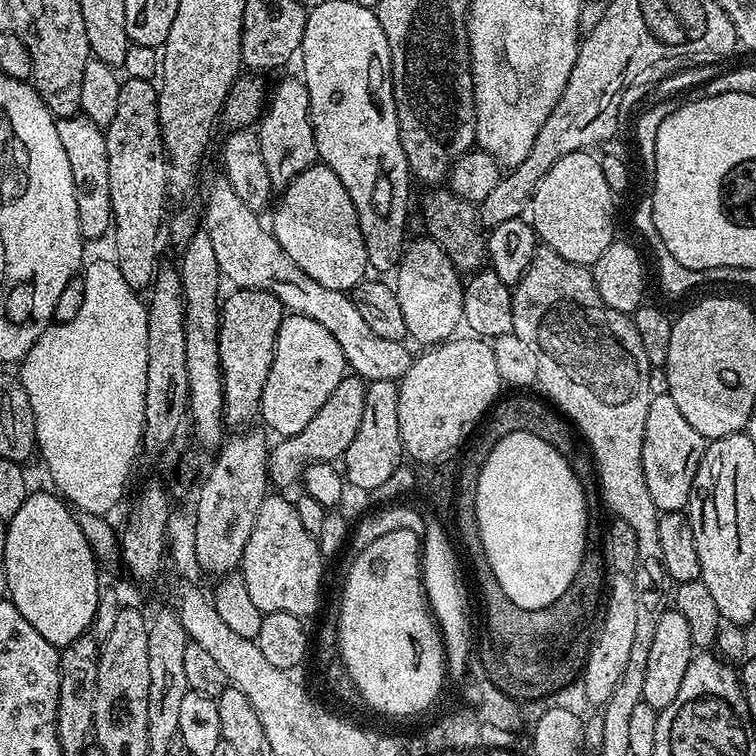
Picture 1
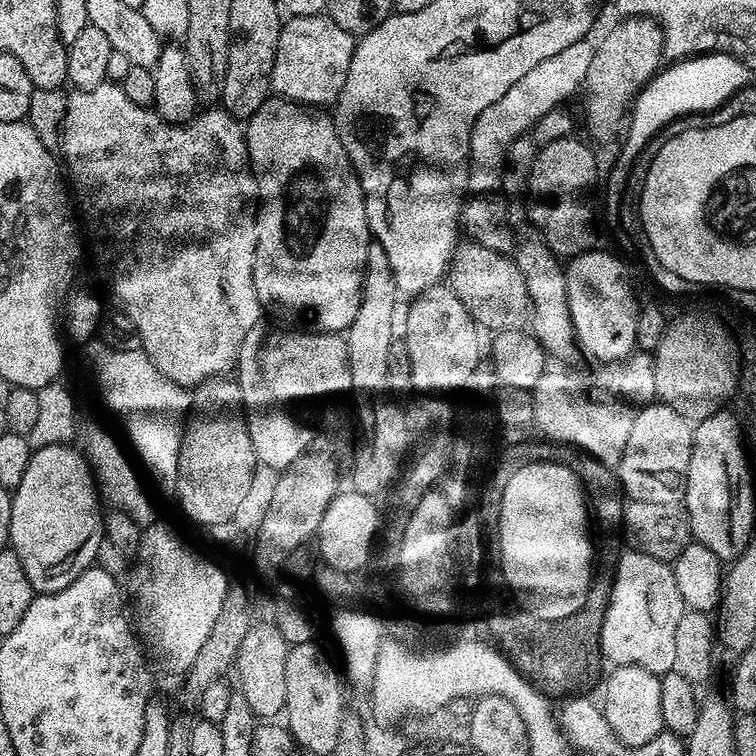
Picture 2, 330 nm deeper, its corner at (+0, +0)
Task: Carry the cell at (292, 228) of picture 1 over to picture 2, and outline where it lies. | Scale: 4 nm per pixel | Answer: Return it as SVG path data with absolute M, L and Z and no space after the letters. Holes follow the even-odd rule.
M269 98L254 115L247 117L244 140L248 144L248 162L252 166L252 177L256 180L258 207L256 209L256 253L254 254L254 290L258 290L258 298L265 309L273 308L276 312L285 312L288 316L309 316L315 327L321 332L343 333L354 322L354 314L358 314L358 306L362 298L362 282L366 254L370 243L368 219L362 186L352 169L350 158L342 146L342 138L336 129L336 121L327 111L311 104L299 104L283 98Z

